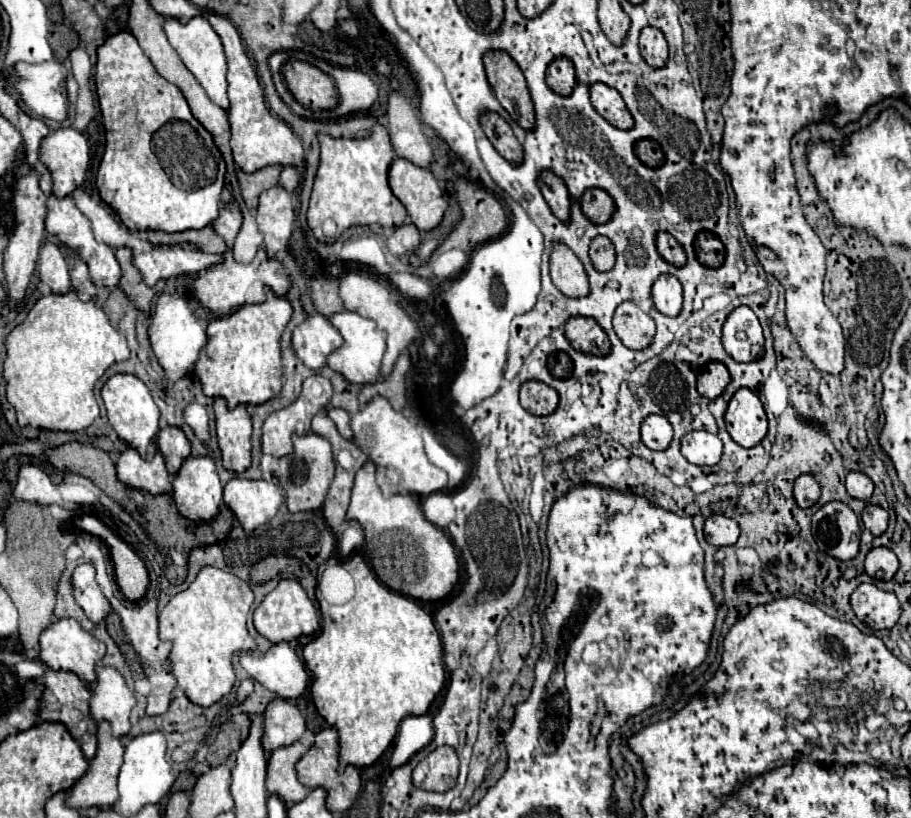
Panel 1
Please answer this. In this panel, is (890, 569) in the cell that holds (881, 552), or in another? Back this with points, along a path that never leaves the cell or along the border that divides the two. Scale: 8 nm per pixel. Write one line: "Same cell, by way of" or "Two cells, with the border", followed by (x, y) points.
Same cell, by way of (883, 561)

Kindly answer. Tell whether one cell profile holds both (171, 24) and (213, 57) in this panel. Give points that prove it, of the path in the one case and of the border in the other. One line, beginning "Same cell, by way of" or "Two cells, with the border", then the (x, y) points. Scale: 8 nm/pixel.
Same cell, by way of (201, 62)

